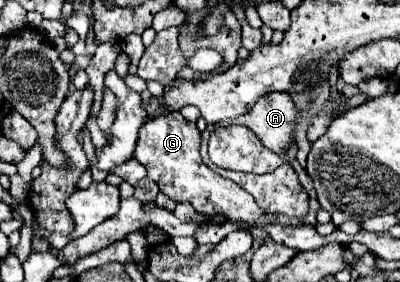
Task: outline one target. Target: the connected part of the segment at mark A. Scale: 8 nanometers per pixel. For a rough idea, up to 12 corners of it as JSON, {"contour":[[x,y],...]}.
{"contour":[[287,92],[261,96],[227,120],[253,130],[273,152],[295,142],[299,110]]}

